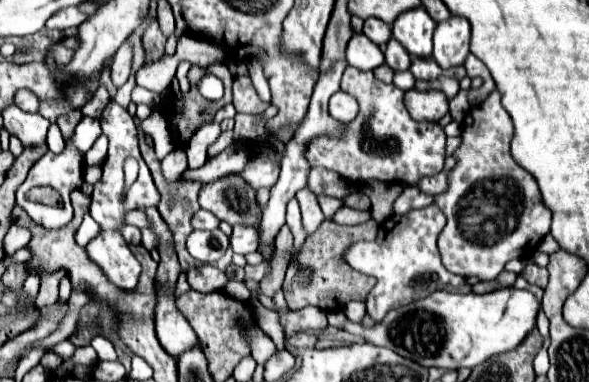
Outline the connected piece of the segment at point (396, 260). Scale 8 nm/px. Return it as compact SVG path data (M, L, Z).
M428 205L406 215L392 215L390 219L386 219L386 223L380 225L376 239L358 241L348 247L348 251L344 253L346 263L360 273L376 277L376 285L366 299L366 313L374 323L380 323L388 311L424 299L434 291L446 289L450 293L471 292L472 286L465 278L446 271L440 261L436 239L444 223L444 213L436 205Z

